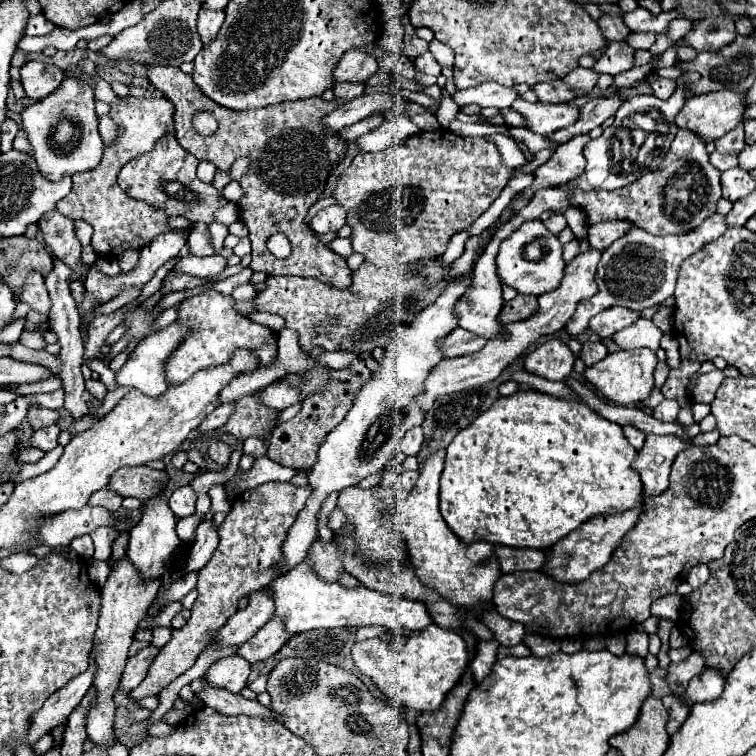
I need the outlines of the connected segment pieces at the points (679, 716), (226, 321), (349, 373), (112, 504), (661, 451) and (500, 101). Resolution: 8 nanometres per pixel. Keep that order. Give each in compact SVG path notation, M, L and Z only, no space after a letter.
M664 696L662 702L664 702L664 708L666 708L668 714L670 714L668 734L676 734L676 732L680 730L680 726L686 722L686 718L688 718L688 714L690 714L690 706L684 704L684 702L680 702L680 700L674 698L674 696Z
M204 290L196 296L192 296L192 298L186 298L180 304L178 320L190 324L192 332L188 334L184 344L180 344L168 360L168 366L166 366L168 384L180 384L186 378L190 378L196 370L202 370L204 366L224 364L230 358L230 352L236 350L236 348L254 350L258 354L260 366L266 366L276 358L276 338L278 338L278 334L274 330L266 328L266 326L254 324L248 318L240 316L234 308L234 298L232 296L224 296L216 290Z
M354 360L344 370L334 370L332 386L328 386L324 394L316 394L316 398L308 398L308 402L302 402L300 412L292 420L280 424L274 430L274 436L270 436L268 440L268 458L282 466L290 466L294 470L310 470L316 464L316 454L318 454L320 442L324 442L324 434L328 434L332 428L340 424L340 418L348 414L356 394L370 378L372 378L372 372L366 368L362 360Z
M106 488L98 490L88 500L88 506L100 506L100 508L106 508L106 510L112 510L112 512L116 512L120 508L120 504L122 504L122 496L118 496L112 490L106 490Z
M716 430L698 434L690 440L678 438L674 434L668 434L668 436L648 434L644 448L638 452L632 464L632 470L636 470L642 480L642 498L646 500L646 498L660 496L668 488L670 468L680 450L686 450L688 446L712 444L712 442L718 442L718 438L720 434L716 434Z
M484 82L480 86L474 88L466 88L466 90L456 90L452 94L452 100L462 108L466 104L478 104L480 108L492 106L498 110L510 108L514 98L518 98L518 92L514 92L508 86L500 86L498 82Z

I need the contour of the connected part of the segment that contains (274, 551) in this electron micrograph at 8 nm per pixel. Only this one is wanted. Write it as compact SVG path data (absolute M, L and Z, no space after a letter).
M266 482L242 492L232 502L230 514L218 528L220 544L208 564L198 570L198 598L192 606L190 620L184 628L172 630L172 638L154 658L148 670L148 678L144 678L144 682L134 692L130 692L132 700L156 696L174 678L184 674L196 662L196 654L200 654L200 646L208 642L208 634L212 634L212 630L218 630L232 614L236 614L238 598L250 596L252 592L268 586L268 582L272 582L274 578L282 576L282 544L288 536L288 528L292 526L292 522L296 522L310 496L310 486L294 486L292 482Z

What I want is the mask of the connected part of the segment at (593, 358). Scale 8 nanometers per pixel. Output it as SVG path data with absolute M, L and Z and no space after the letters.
M584 342L580 358L582 358L582 362L586 366L592 366L592 364L600 362L606 354L608 354L608 350L606 350L606 346L602 342Z

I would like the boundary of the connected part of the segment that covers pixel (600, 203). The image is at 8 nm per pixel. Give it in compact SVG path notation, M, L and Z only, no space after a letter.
M680 128L658 170L644 174L640 180L620 190L576 192L570 202L586 210L590 224L606 220L630 220L650 234L666 236L696 228L704 218L716 212L716 200L720 196L720 170L710 164L706 142L696 132Z

